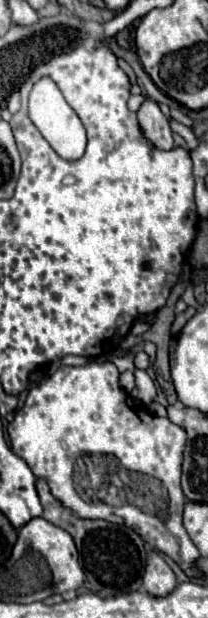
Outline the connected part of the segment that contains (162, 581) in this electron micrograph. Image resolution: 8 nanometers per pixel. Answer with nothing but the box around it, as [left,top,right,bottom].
[143,552,175,598]

